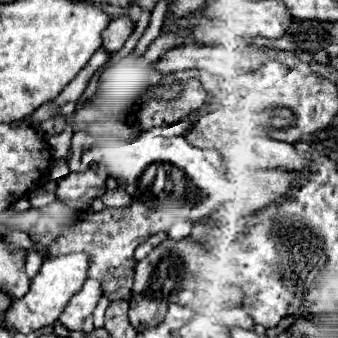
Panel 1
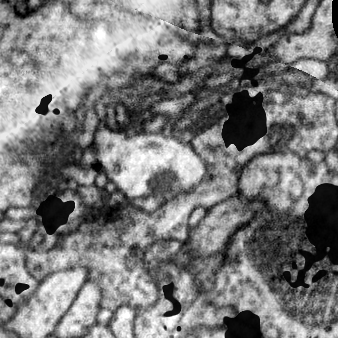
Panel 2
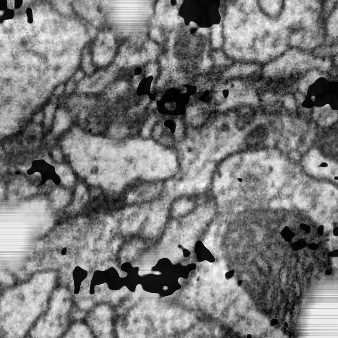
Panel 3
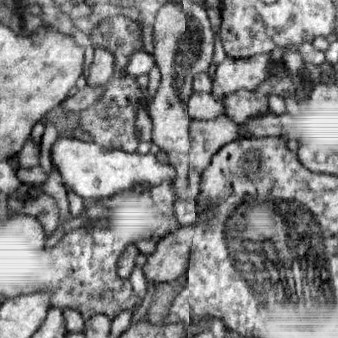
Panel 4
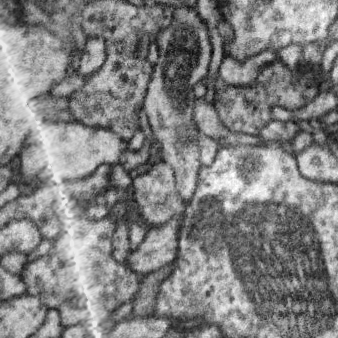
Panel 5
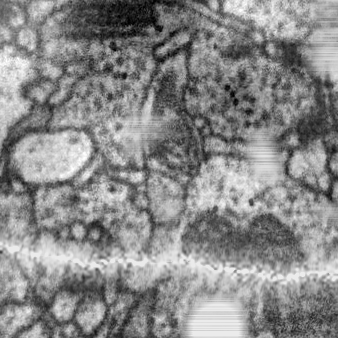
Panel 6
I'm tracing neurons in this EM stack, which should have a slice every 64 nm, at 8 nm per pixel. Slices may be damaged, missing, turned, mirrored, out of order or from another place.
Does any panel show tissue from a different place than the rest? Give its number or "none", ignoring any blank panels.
none

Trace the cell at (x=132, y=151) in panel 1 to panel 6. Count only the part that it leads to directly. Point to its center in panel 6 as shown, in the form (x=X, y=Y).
(x=39, y=157)

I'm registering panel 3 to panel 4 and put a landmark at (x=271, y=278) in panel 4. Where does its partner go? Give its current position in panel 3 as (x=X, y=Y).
(x=272, y=289)

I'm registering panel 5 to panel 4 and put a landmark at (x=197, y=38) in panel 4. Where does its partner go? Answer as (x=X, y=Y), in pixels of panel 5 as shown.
(x=195, y=42)

